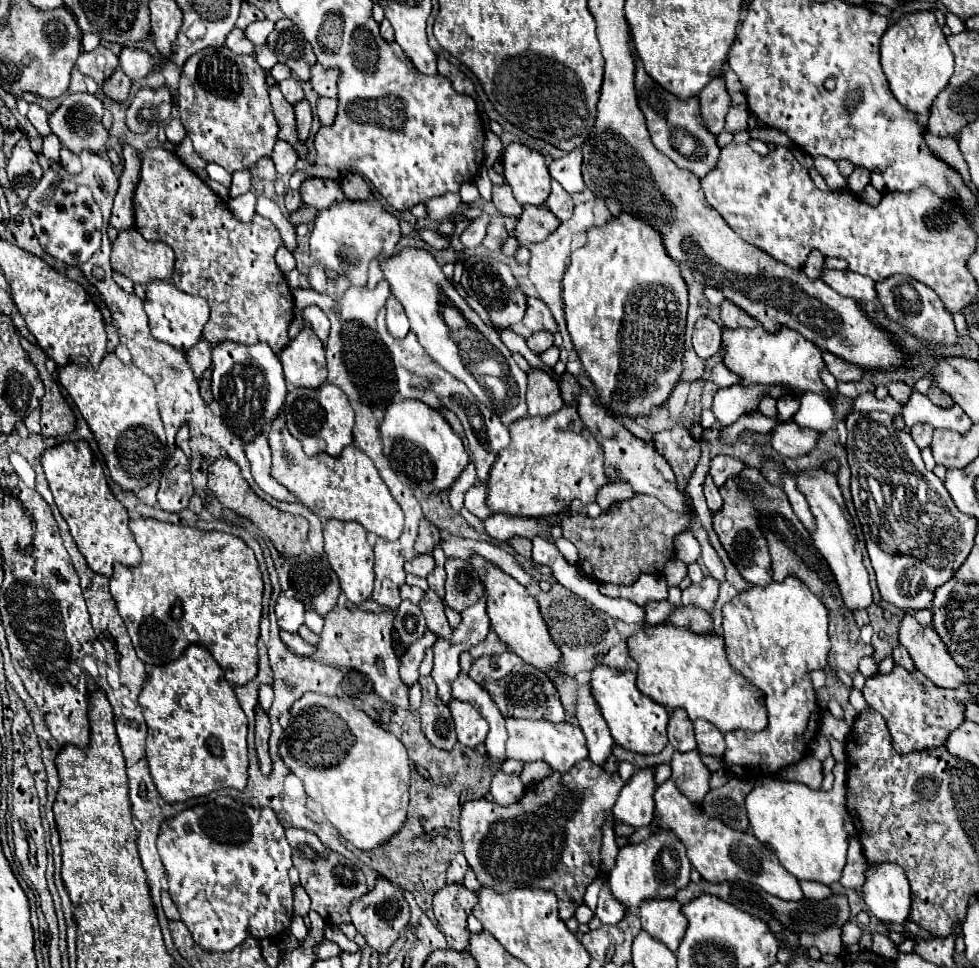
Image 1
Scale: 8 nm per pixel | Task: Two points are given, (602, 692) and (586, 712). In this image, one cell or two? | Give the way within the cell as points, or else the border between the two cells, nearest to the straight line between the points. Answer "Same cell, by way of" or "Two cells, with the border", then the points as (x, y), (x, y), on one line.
Two cells, with the border (590, 683), (592, 699), (595, 699), (596, 707), (599, 707), (600, 715), (603, 715), (605, 722), (607, 722), (616, 745)

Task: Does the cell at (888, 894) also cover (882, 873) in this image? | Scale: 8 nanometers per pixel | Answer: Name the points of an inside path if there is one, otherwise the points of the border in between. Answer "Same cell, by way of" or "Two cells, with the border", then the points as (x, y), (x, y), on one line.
Same cell, by way of (883, 884)

